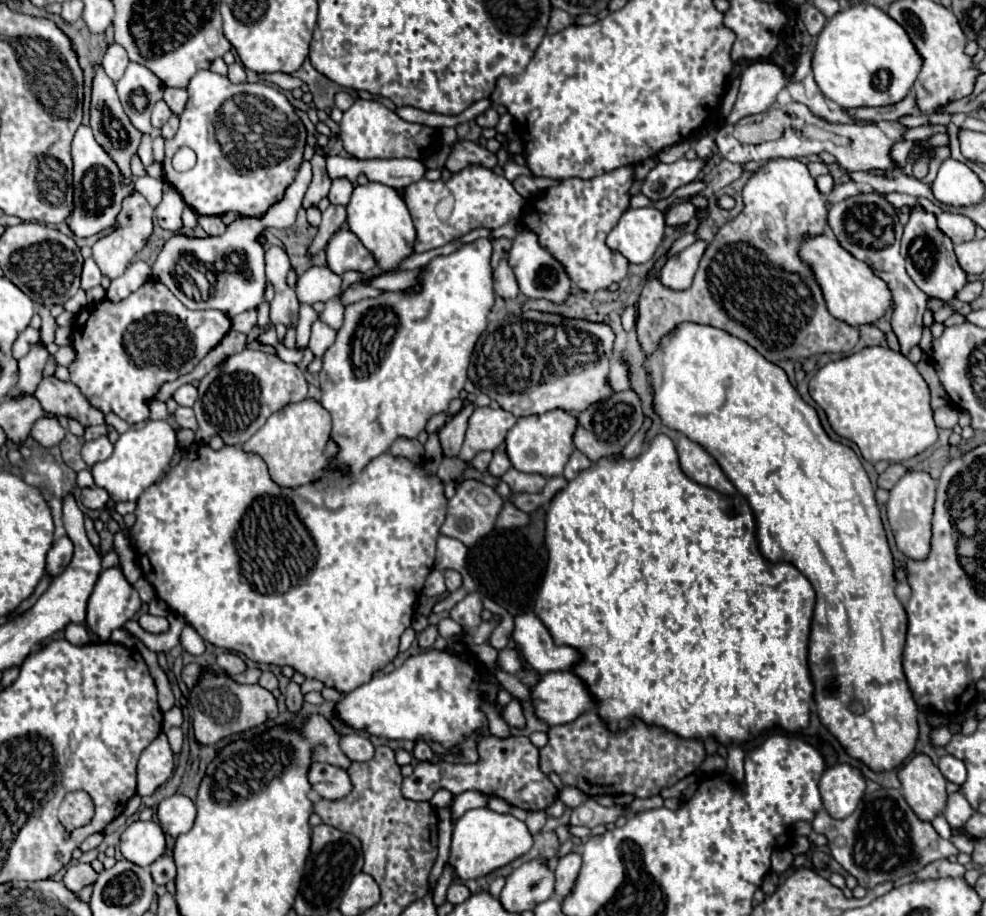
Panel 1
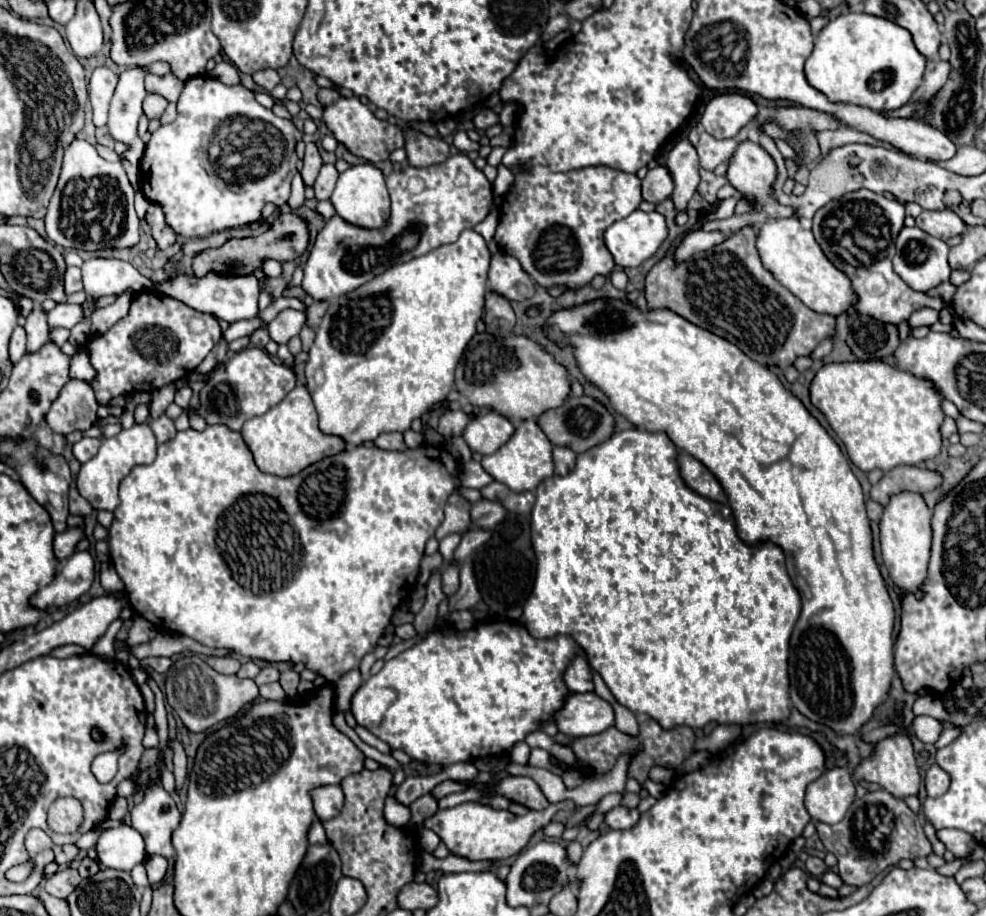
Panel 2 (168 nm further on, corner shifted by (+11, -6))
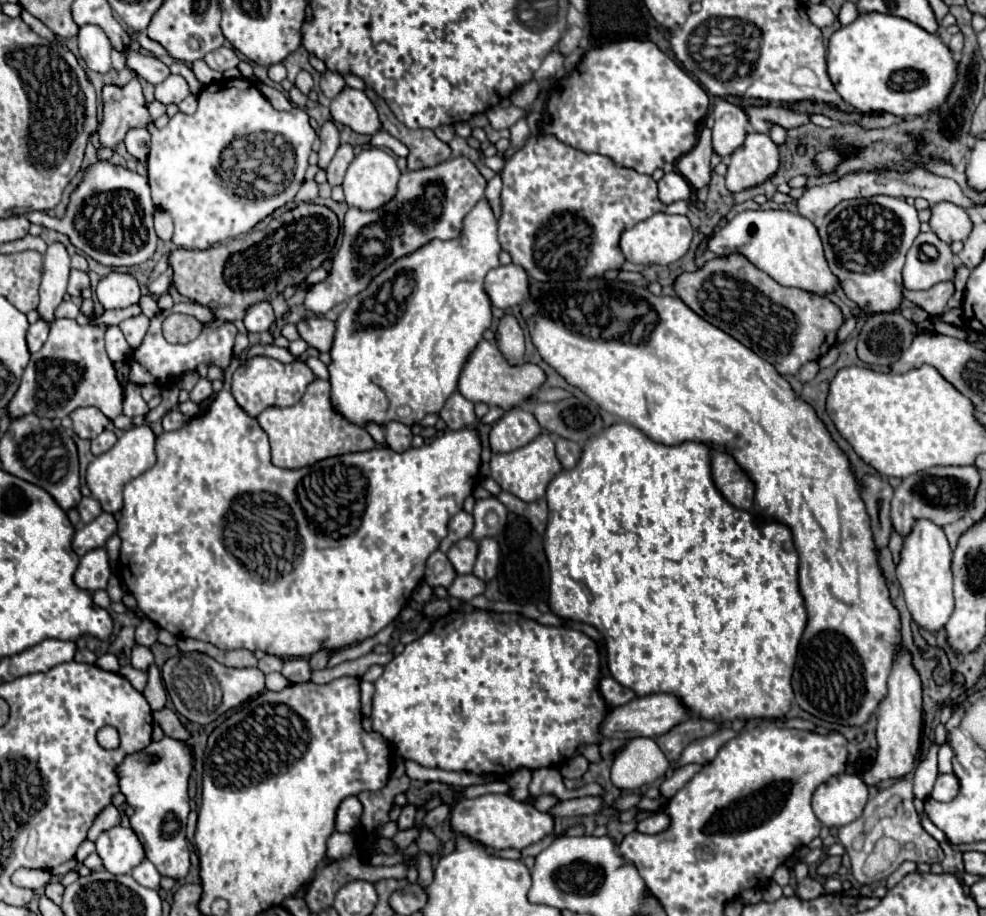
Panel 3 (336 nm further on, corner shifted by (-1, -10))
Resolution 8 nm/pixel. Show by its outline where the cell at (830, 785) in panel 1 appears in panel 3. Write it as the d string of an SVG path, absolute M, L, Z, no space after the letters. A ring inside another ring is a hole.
M839 774L821 784L813 794L813 812L825 826L845 826L863 814L867 786L857 774Z

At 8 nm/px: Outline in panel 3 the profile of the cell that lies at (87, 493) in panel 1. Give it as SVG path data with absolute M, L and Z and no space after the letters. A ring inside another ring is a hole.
M83 498L81 502L79 502L79 506L77 506L77 510L79 510L79 514L81 514L81 520L87 524L87 522L91 522L93 518L97 518L103 510L101 510L101 506L99 506L99 502L97 500L93 500L93 498Z

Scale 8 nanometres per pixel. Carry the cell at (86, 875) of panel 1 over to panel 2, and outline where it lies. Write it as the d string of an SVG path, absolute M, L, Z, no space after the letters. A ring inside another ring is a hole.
M65 868L65 870L55 872L51 878L47 878L45 890L47 890L51 896L67 898L67 894L71 894L71 890L75 890L75 886L77 886L79 882L81 882L79 872L73 870L73 868Z

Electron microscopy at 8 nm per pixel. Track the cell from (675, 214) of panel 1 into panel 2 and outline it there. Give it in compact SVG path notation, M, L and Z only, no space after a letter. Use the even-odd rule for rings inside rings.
M681 140L667 158L667 168L671 170L675 190L671 194L679 210L687 208L687 202L697 190L699 184L699 156L695 146L689 140Z

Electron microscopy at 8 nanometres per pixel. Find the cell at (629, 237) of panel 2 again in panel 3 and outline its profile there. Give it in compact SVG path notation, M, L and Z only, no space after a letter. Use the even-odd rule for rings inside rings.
M657 212L651 218L625 230L619 246L621 246L627 262L643 264L643 266L649 266L649 264L665 266L665 264L679 260L687 252L687 248L691 244L691 236L693 236L693 228L691 228L687 216L671 216L665 212Z

